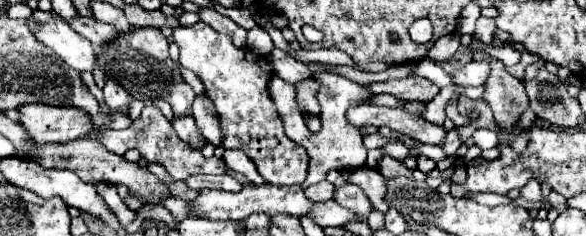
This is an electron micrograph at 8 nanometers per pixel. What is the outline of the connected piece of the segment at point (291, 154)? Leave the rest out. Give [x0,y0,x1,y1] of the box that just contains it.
[174,21,308,185]

